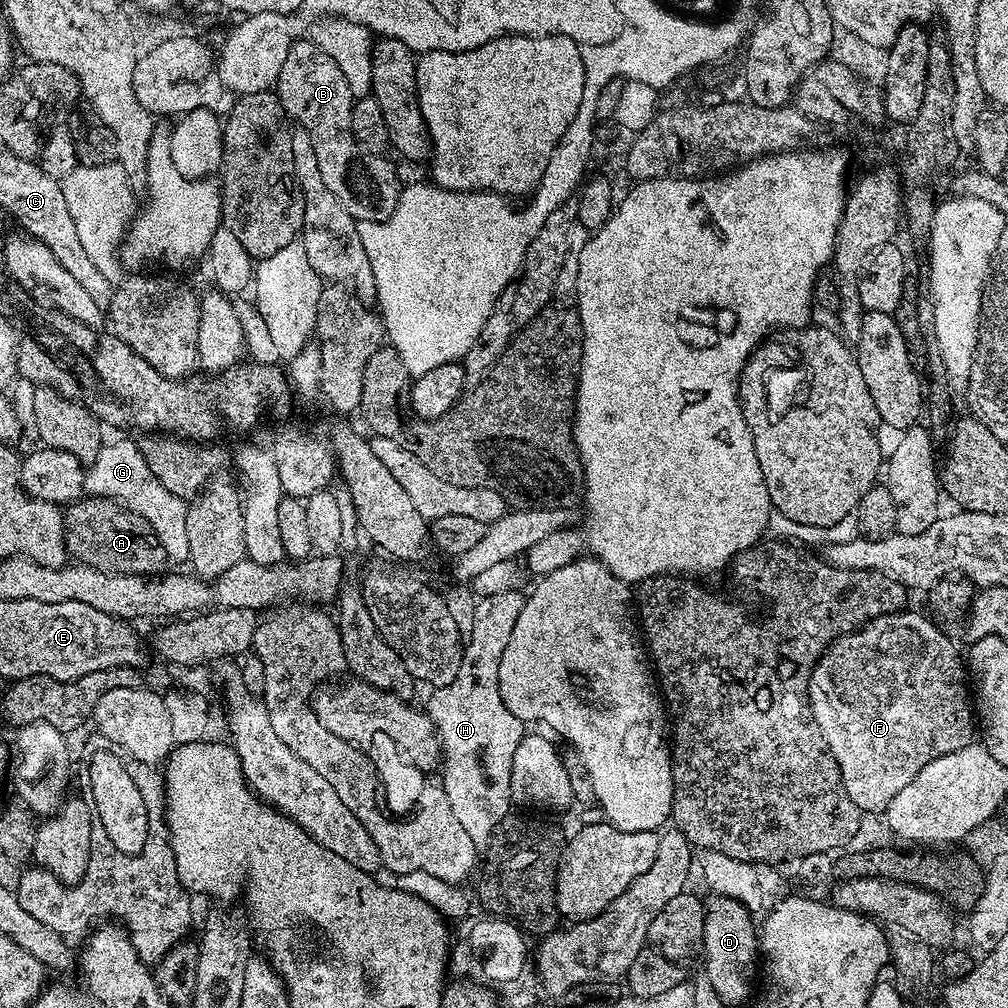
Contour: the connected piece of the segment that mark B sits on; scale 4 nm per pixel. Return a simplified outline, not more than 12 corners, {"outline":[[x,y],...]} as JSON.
{"outline":[[296,39],[274,91],[304,128],[330,194],[388,220],[402,181],[350,126],[354,97],[315,39]]}

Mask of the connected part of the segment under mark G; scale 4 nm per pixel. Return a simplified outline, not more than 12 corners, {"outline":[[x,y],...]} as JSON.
{"outline":[[131,440],[105,443],[84,490],[138,513],[169,561],[188,560],[186,514]]}

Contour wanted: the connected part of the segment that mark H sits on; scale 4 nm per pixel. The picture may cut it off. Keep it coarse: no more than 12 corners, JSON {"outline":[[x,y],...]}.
{"outline":[[520,590],[481,596],[454,682],[431,689],[442,787],[477,849],[526,734],[496,696]]}

